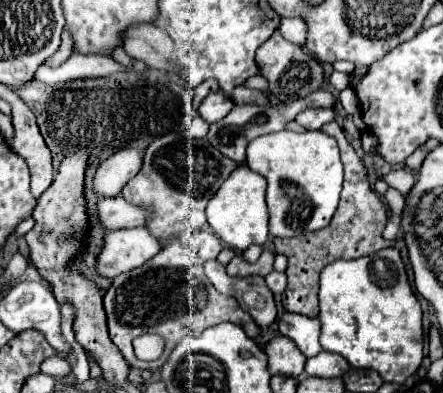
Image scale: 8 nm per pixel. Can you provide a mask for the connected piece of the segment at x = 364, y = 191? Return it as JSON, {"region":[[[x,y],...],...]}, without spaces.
{"region":[[[330,122],[322,128],[328,136],[336,138],[342,164],[344,164],[344,188],[340,196],[338,210],[330,222],[328,228],[322,228],[320,232],[310,232],[308,236],[296,236],[296,238],[274,238],[276,252],[288,256],[288,286],[282,294],[282,306],[286,312],[304,314],[308,318],[318,318],[318,276],[324,266],[338,258],[360,258],[368,254],[376,254],[378,250],[392,246],[392,242],[384,240],[382,232],[386,226],[386,208],[376,196],[376,192],[370,188],[368,182],[368,168],[358,158],[354,148],[346,142],[342,128],[338,122]]]}

